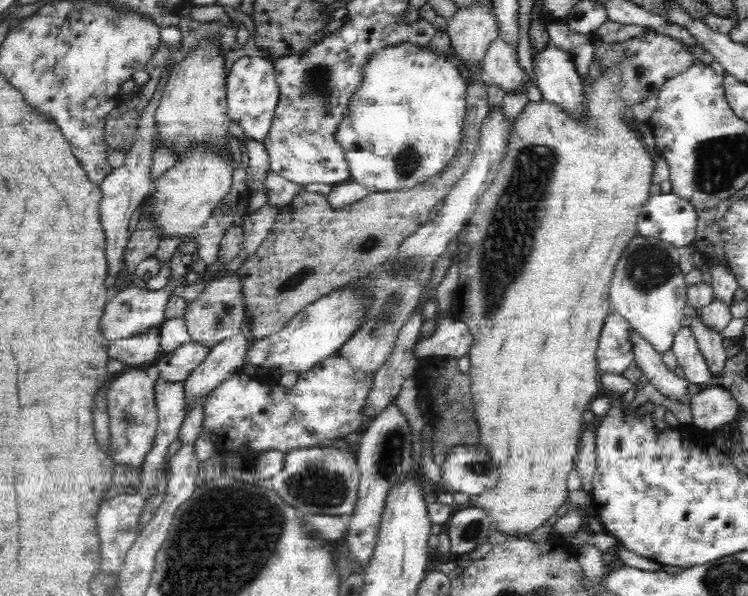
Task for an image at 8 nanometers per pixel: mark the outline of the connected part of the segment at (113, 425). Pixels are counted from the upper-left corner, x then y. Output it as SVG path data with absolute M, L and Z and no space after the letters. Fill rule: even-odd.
M126 368L116 375L106 392L109 416L108 455L118 464L143 465L144 457L151 452L159 422L155 399L155 381L151 380L144 368Z

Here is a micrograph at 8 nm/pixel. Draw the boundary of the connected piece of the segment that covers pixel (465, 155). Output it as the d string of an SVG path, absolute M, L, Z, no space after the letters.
M473 64L464 72L467 77L467 109L463 139L456 156L442 172L412 189L366 192L365 198L359 202L338 210L328 205L327 196L301 190L288 206L278 210L276 220L258 250L250 254L235 272L242 276L246 303L244 319L248 318L254 341L283 330L295 314L316 299L377 272L397 256L400 242L429 220L430 210L450 194L468 170L481 143L481 126L489 113L486 88L490 82L480 65Z

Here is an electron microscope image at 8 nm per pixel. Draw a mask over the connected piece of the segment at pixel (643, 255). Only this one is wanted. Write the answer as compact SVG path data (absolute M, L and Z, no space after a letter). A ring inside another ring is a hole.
M637 235L624 250L620 262L616 264L616 274L610 283L611 308L616 314L624 317L628 325L644 341L650 343L661 355L671 350L676 334L683 328L684 308L687 304L687 288L685 275L680 271L680 254L671 244L656 238L644 238Z

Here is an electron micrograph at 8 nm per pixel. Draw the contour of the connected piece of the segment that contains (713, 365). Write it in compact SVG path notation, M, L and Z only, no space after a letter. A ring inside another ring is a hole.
M698 315L695 316L695 320L691 326L692 333L694 333L696 341L698 341L697 345L700 349L700 354L704 357L708 369L710 369L711 380L718 379L716 386L720 386L722 389L729 391L729 388L723 388L723 370L728 357L722 345L723 338L721 334L703 326L698 319Z

